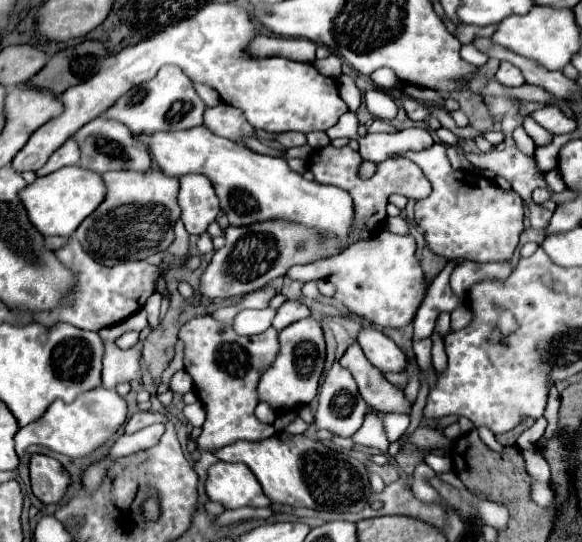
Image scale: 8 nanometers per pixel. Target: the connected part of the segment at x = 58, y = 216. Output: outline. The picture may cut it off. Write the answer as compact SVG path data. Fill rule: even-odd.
M69 165L47 177L37 177L37 181L33 185L27 185L19 193L19 197L25 203L31 223L41 233L45 233L45 237L49 235L71 237L75 229L83 223L83 219L89 217L101 205L105 197L105 185L101 173L89 173L89 169L83 169L79 165Z

